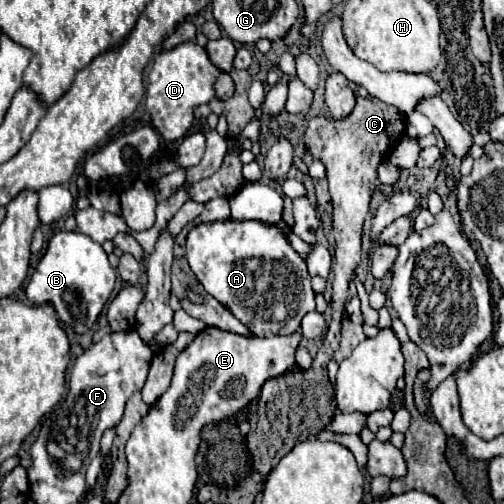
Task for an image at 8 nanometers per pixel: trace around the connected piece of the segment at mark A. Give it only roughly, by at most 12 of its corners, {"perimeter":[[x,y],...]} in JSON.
{"perimeter":[[275,225],[187,233],[205,291],[257,337],[315,311],[305,259]]}

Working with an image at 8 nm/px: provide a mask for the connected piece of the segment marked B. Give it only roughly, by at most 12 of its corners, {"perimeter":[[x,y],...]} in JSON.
{"perimeter":[[59,231],[27,283],[35,305],[89,331],[117,273],[99,243]]}

